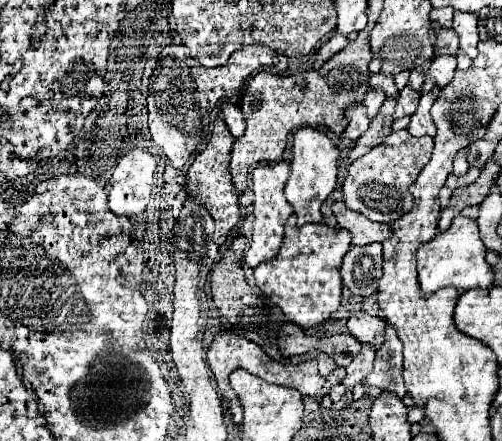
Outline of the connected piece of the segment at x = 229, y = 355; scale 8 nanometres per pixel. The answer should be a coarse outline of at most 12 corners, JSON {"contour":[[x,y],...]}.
{"contour":[[221,332],[207,352],[219,384],[249,370],[271,384],[323,398],[317,360],[279,364],[257,344]]}

